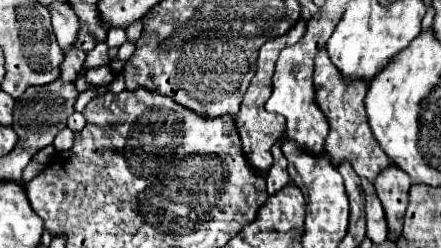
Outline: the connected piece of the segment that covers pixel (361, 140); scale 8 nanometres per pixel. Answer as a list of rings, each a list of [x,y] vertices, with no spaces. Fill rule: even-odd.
[[[321,50],[315,60],[313,86],[315,86],[315,104],[319,106],[319,110],[325,114],[329,122],[329,136],[325,140],[325,152],[329,154],[331,164],[339,166],[343,160],[347,160],[361,178],[367,178],[369,182],[373,182],[385,168],[389,168],[391,160],[381,150],[381,146],[373,138],[371,128],[367,124],[367,114],[365,114],[365,104],[363,104],[363,98],[367,94],[367,84],[345,84],[337,68],[333,68],[327,52]]]

